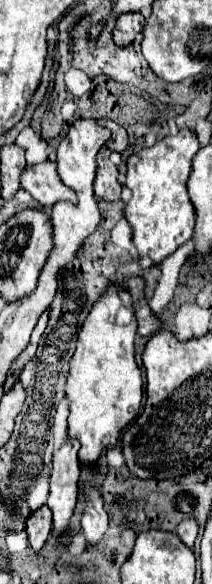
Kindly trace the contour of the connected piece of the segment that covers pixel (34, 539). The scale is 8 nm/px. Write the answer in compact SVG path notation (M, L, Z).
M42 506L28 516L26 532L28 532L30 546L34 550L40 550L48 542L48 538L52 534L52 512L48 506Z

